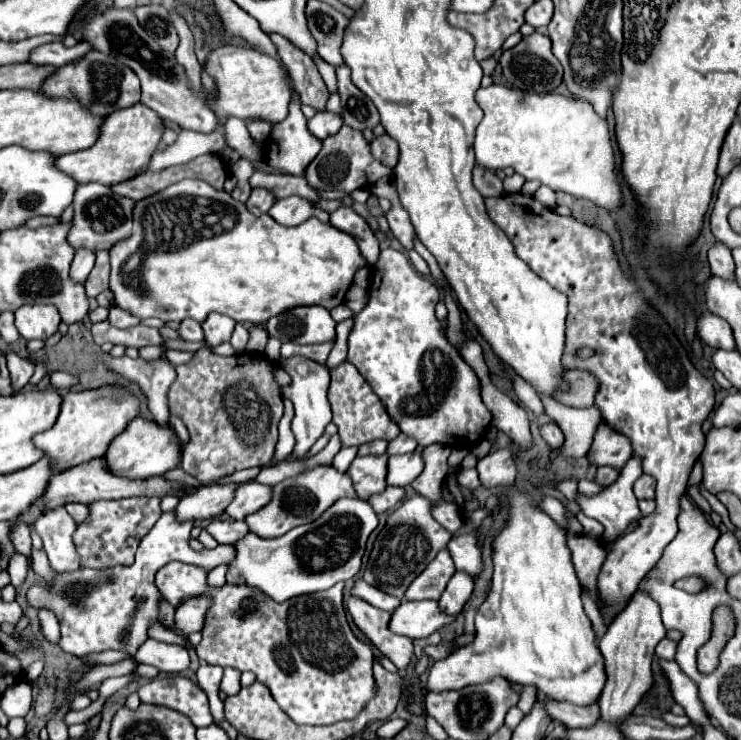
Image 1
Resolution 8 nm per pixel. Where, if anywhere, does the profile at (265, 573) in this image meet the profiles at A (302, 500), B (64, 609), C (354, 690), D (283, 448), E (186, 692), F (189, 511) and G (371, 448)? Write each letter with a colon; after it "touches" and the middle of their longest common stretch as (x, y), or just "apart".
A: touches (301, 524)
B: touches (234, 554)
C: touches (289, 598)
D: apart
E: apart
F: apart
G: apart

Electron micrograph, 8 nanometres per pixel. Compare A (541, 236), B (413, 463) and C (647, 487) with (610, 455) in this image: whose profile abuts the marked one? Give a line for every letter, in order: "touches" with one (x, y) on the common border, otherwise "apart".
A: touches (620, 434)
B: apart
C: apart

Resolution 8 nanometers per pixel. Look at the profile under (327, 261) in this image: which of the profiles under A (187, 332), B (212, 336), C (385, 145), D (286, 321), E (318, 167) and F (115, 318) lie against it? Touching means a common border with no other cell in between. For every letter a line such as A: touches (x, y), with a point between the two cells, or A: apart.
A: touches (191, 318)
B: touches (222, 314)
C: apart
D: touches (297, 306)
E: apart
F: touches (128, 312)

